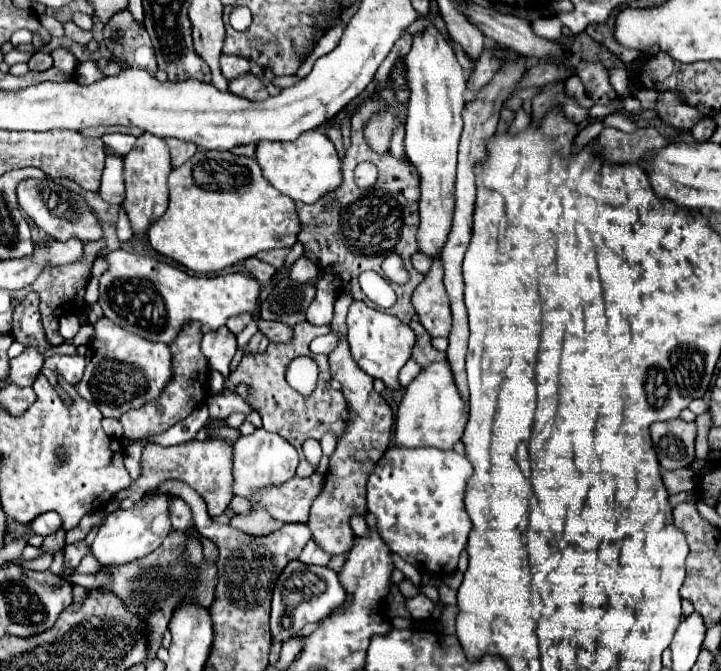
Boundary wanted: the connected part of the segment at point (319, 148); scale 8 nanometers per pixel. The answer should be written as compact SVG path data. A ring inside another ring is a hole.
M319 131L301 133L297 141L259 141L255 159L263 169L263 177L283 195L301 203L315 203L327 191L341 183L341 161L335 145Z

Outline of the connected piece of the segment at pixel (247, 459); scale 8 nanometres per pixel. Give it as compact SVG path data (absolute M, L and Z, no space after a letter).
M263 427L251 435L243 435L233 445L233 477L235 477L233 495L247 499L253 489L259 489L271 483L281 485L295 475L297 463L299 463L297 449L293 449L293 445L289 445L289 441L285 441L281 435L269 433Z

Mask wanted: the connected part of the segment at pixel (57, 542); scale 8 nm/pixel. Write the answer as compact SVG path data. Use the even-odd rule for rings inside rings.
M59 529L57 533L47 535L41 547L43 547L43 551L59 551L59 549L63 549L65 547L65 531Z

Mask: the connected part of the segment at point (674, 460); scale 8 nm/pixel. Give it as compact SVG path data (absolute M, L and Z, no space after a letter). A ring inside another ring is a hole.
M669 419L651 425L651 439L663 469L687 467L695 453L695 423Z

